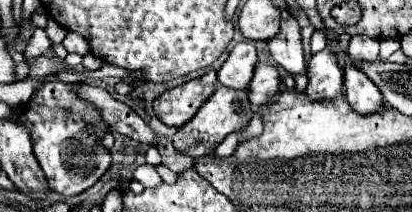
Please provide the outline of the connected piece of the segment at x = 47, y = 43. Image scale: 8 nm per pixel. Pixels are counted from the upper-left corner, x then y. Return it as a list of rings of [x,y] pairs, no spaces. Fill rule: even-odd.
[[[35,28],[31,40],[29,40],[27,48],[25,48],[25,60],[27,60],[27,64],[31,64],[31,58],[38,57],[45,53],[51,45],[52,42],[49,36],[45,34],[45,30],[43,30],[43,28]]]

